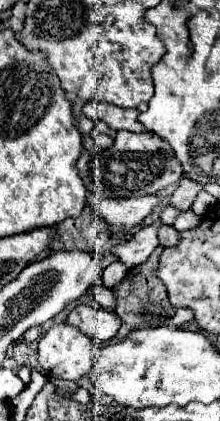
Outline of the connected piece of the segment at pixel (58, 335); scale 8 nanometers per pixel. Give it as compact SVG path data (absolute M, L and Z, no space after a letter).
M67 322L51 326L37 346L39 364L49 378L79 380L93 366L95 342Z

